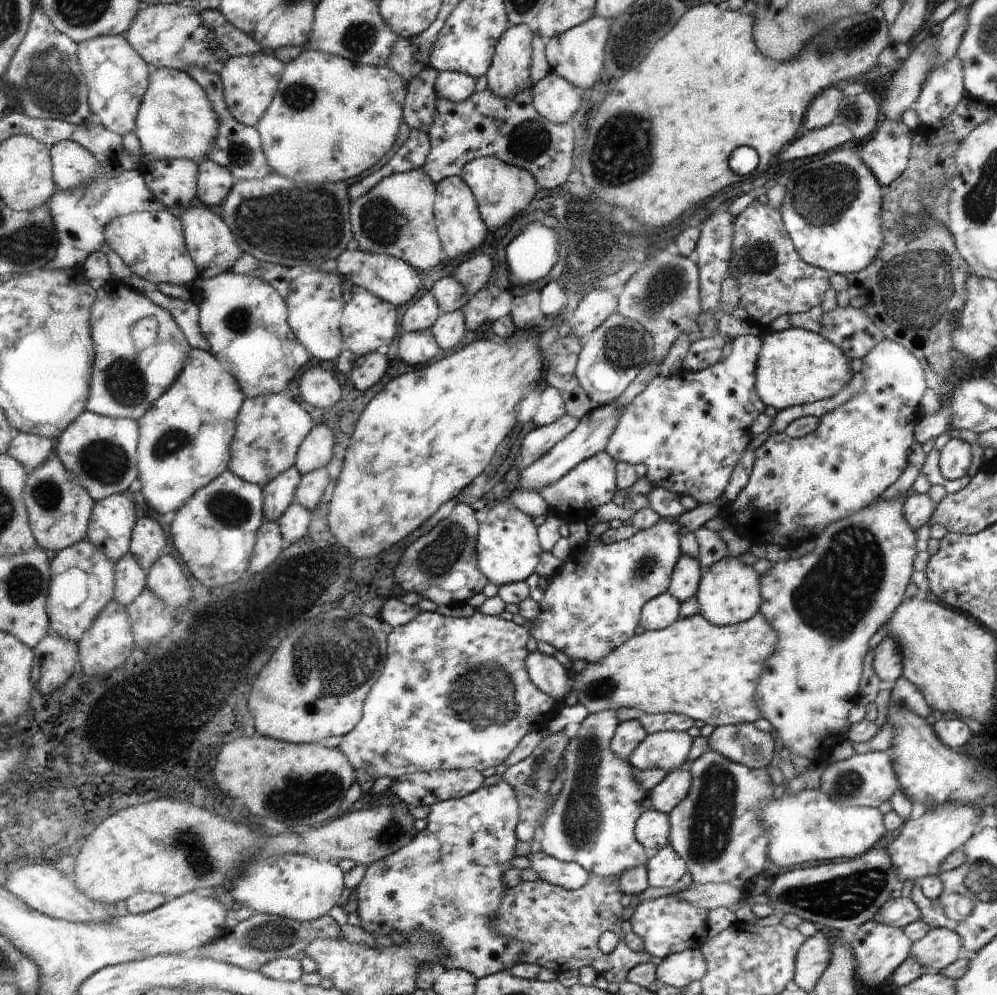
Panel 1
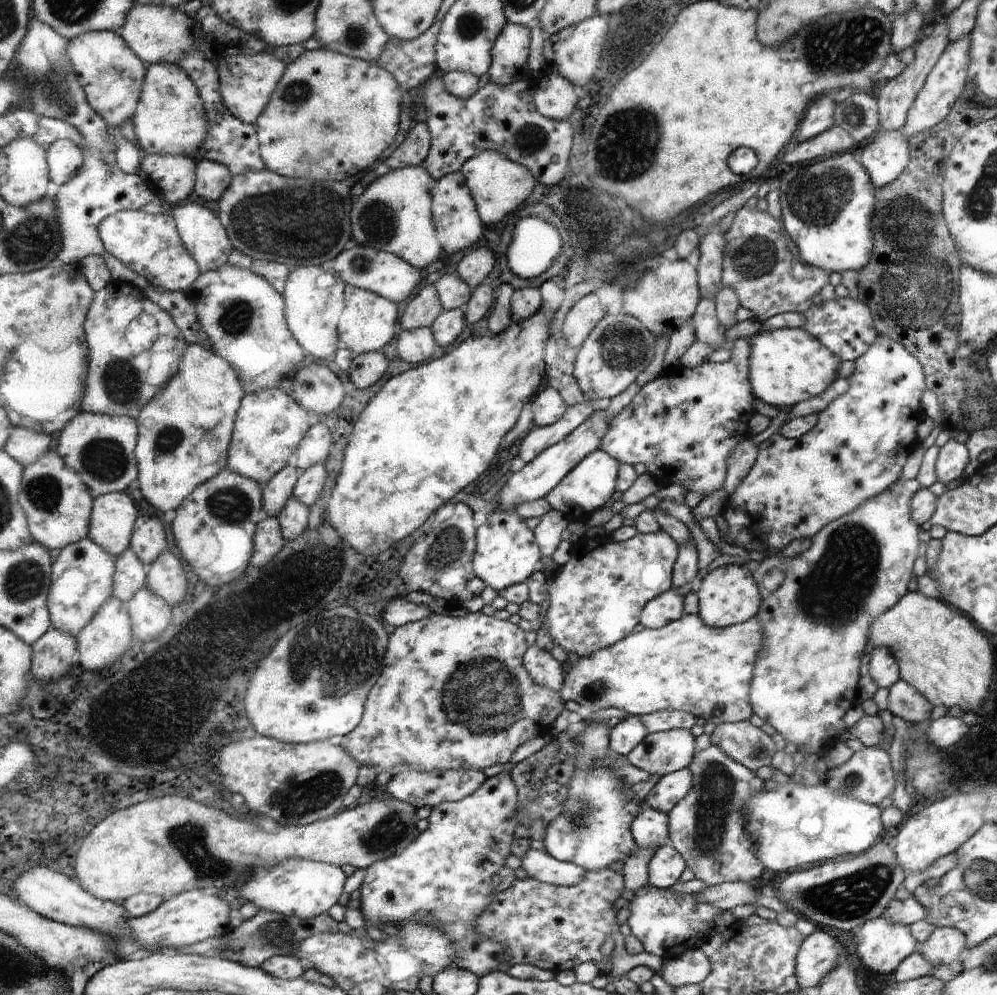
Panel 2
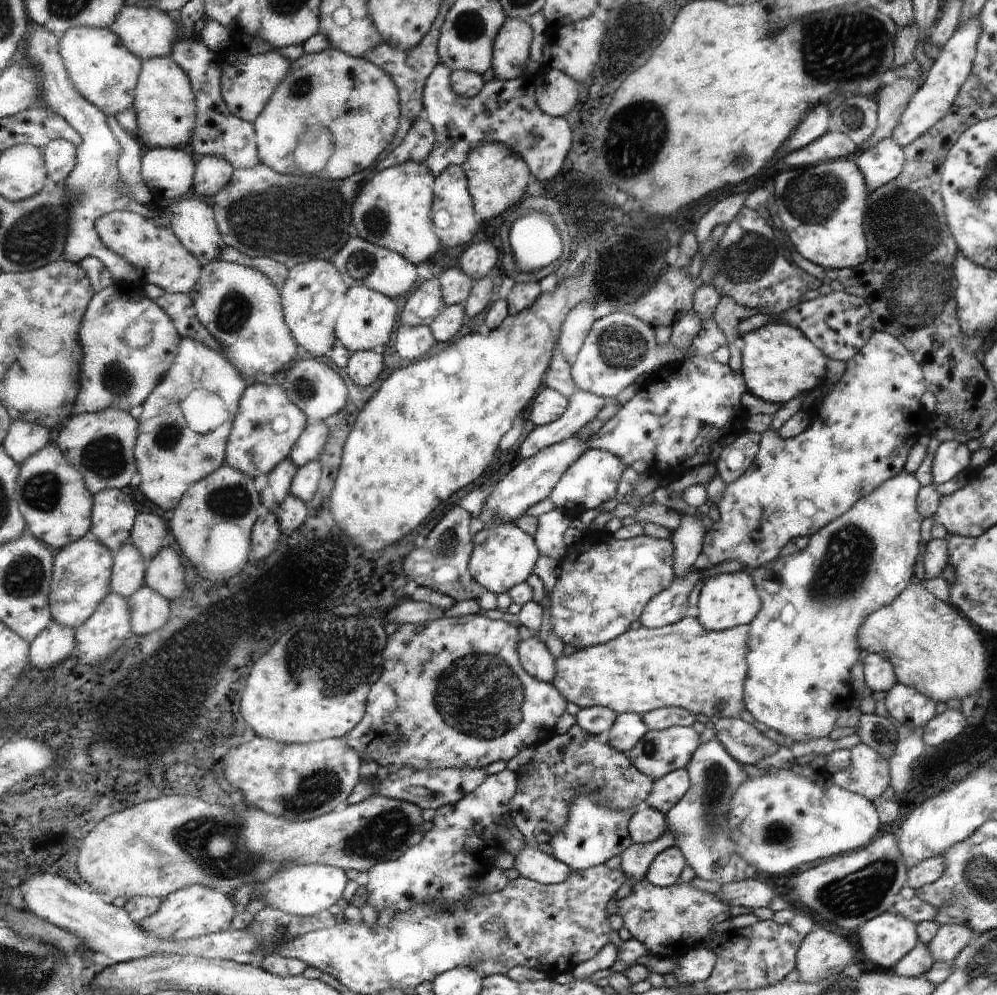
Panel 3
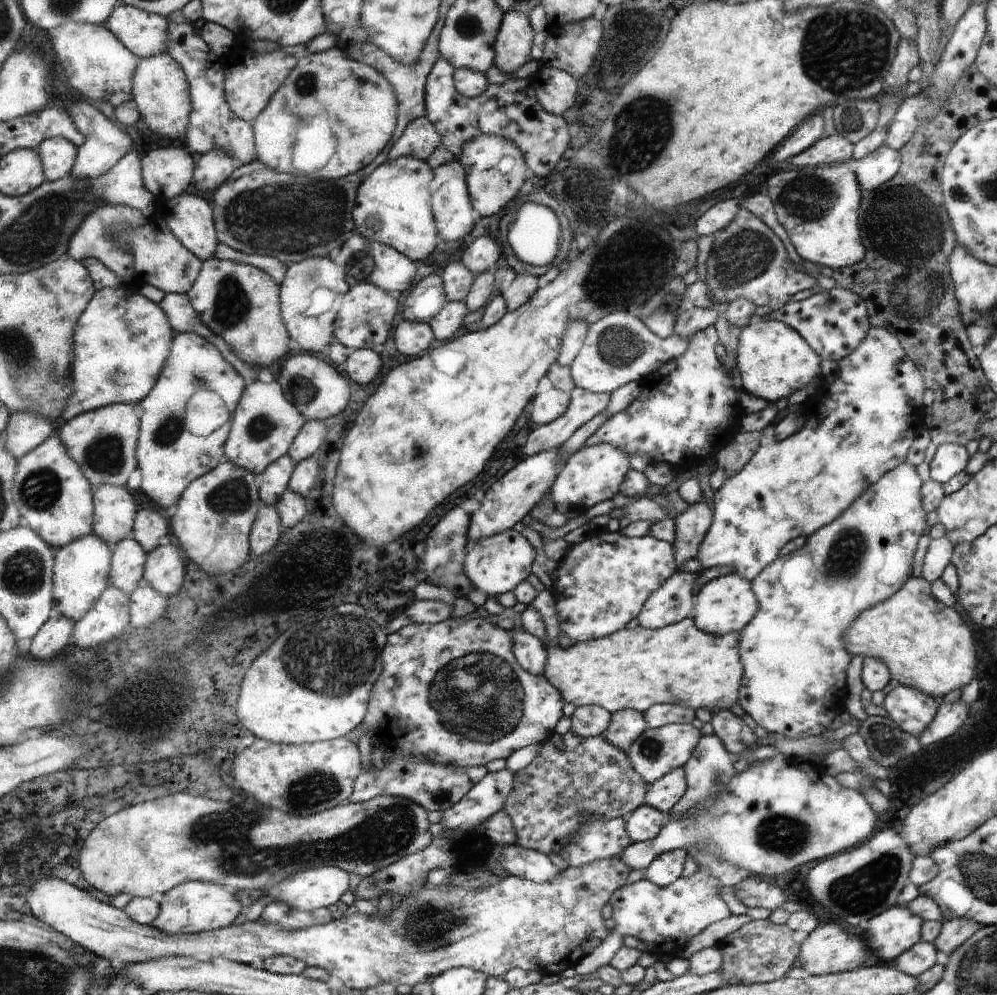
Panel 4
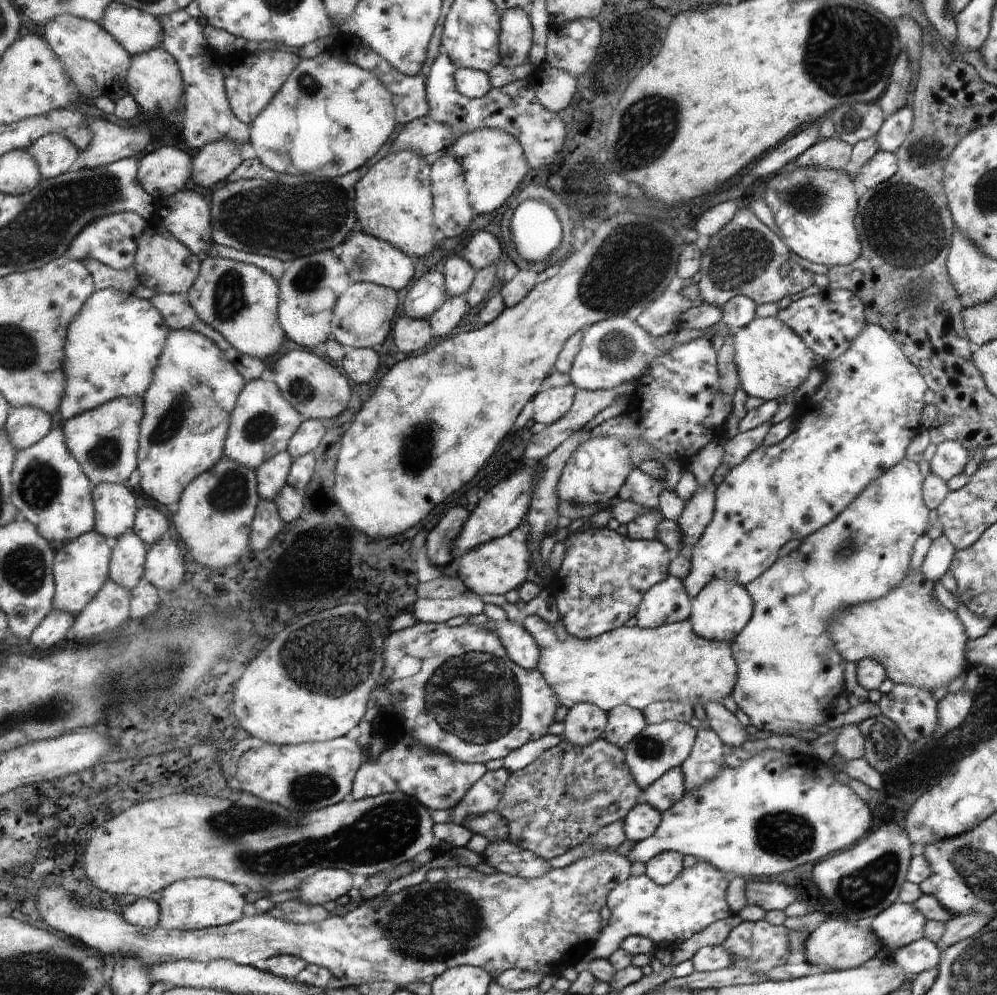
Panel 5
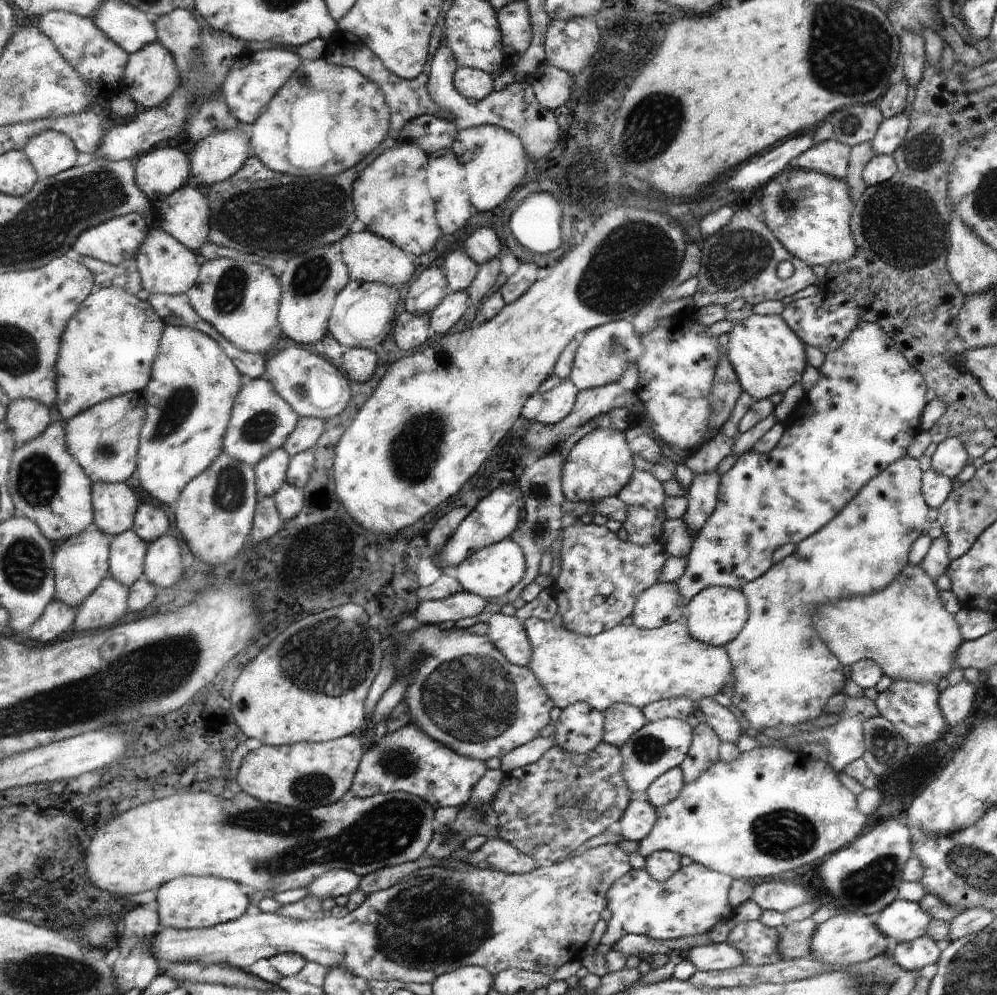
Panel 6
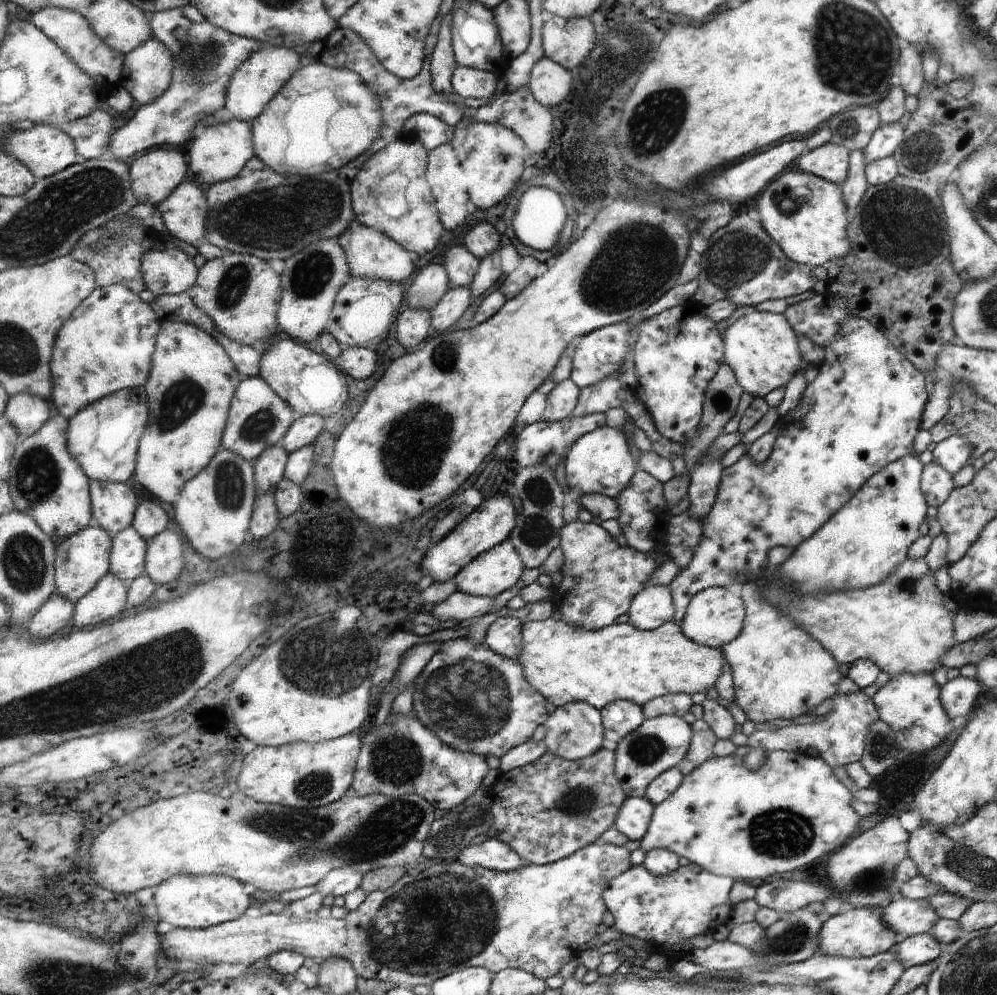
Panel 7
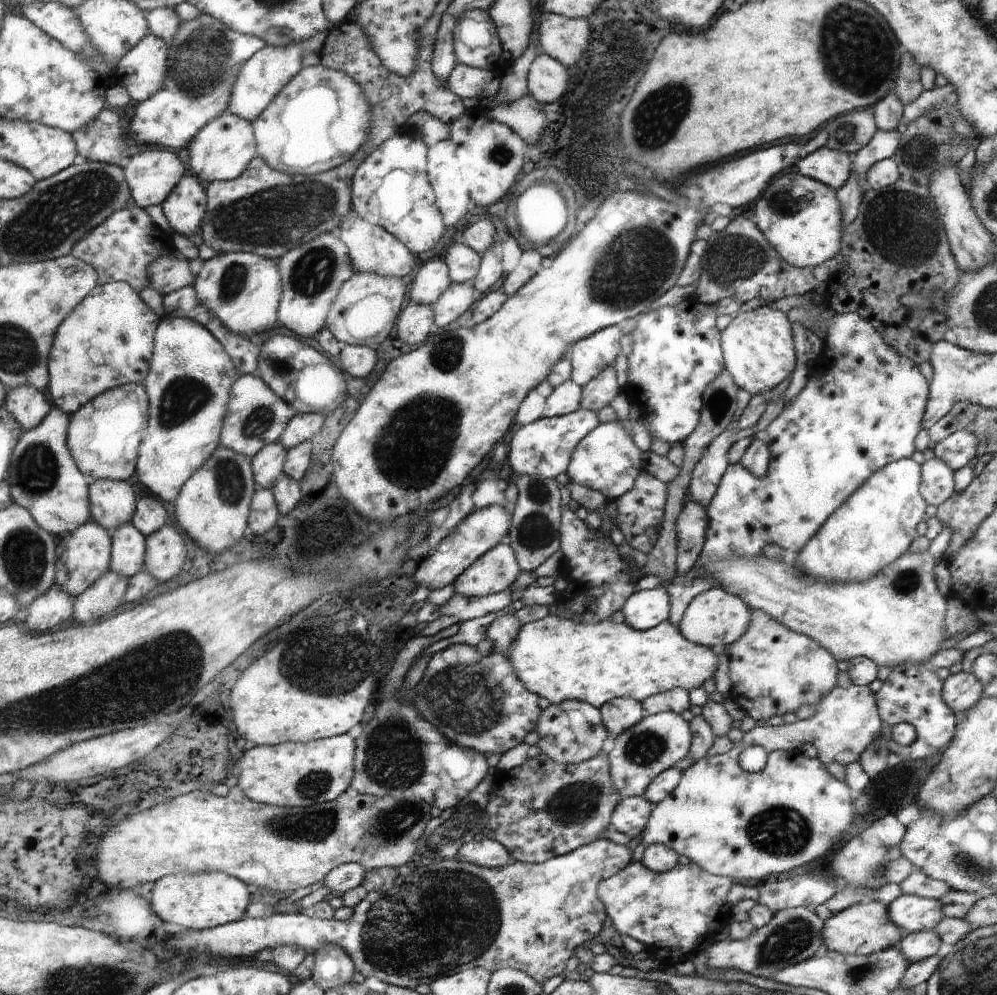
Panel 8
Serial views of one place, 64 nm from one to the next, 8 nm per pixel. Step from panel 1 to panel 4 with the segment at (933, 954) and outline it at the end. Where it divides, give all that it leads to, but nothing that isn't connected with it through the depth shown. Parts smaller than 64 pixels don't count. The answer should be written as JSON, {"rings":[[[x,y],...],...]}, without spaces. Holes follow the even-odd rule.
{"rings":[[[947,920],[941,924],[941,932],[933,940],[933,946],[937,946],[937,954],[941,956],[941,960],[945,960],[951,952],[957,952],[957,948],[961,948],[961,944],[965,944],[965,940],[975,936],[979,930],[981,926],[975,920]]]}

